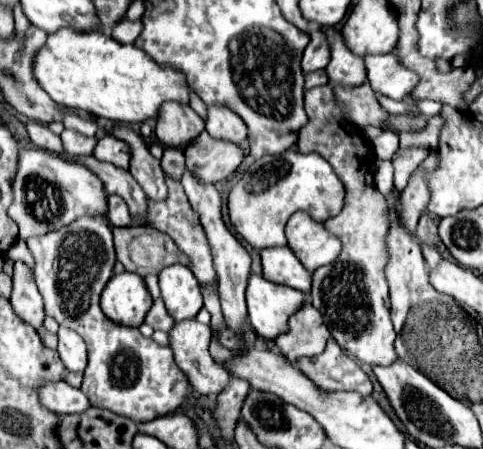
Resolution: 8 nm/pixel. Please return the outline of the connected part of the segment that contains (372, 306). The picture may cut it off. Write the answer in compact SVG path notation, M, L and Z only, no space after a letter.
M320 85L314 89L308 89L304 93L304 109L308 113L308 123L300 129L298 135L298 151L300 153L312 153L316 151L322 155L332 167L338 179L344 183L346 197L344 197L344 209L336 215L330 217L324 227L330 231L334 237L342 241L342 251L338 259L326 267L320 267L312 273L312 305L322 313L322 319L326 327L330 329L330 335L336 339L336 343L350 355L356 357L362 363L368 365L390 365L398 359L394 351L394 329L390 321L390 299L388 299L388 283L384 279L384 235L388 227L388 215L386 215L386 203L380 191L374 185L374 171L376 163L370 159L376 159L370 141L364 137L364 133L354 127L346 113L340 109L334 91L330 85Z

